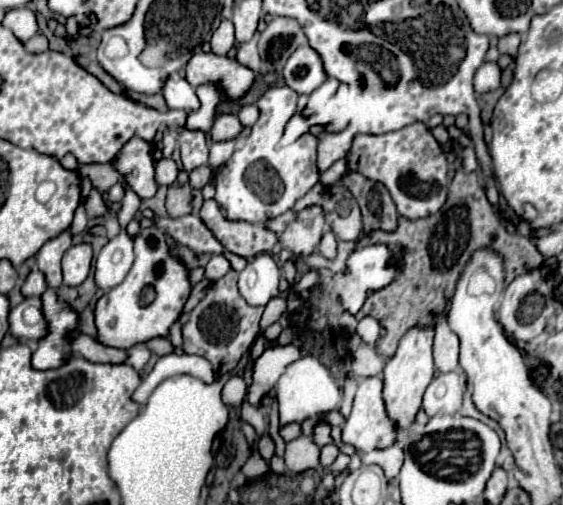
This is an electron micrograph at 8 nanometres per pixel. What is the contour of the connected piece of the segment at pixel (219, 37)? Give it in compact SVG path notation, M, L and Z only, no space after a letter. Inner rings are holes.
M222 20L220 26L212 34L212 52L214 54L226 54L234 46L234 26L230 20Z

